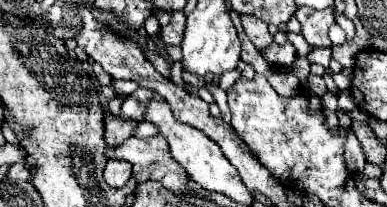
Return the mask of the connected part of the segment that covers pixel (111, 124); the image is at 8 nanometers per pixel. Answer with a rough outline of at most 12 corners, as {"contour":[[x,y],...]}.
{"contour":[[106,111],[106,143],[118,147],[134,135],[136,121],[122,121]]}

